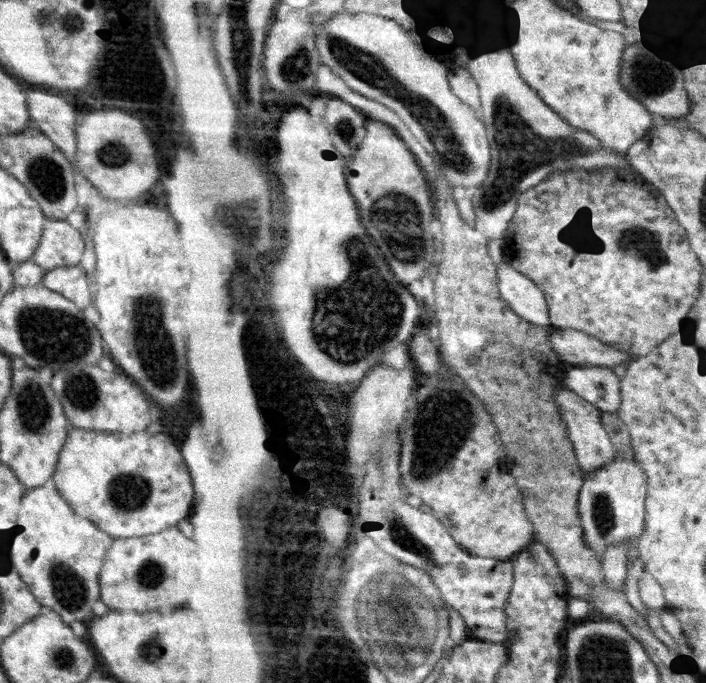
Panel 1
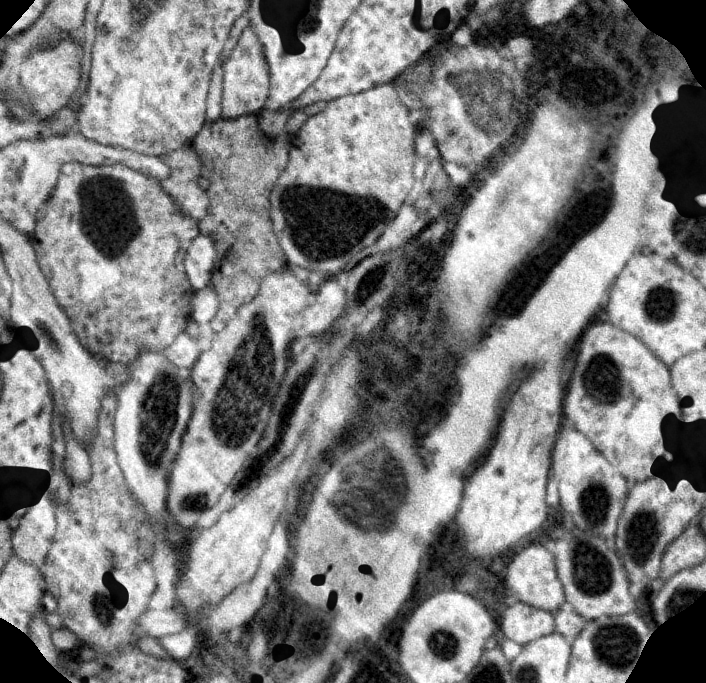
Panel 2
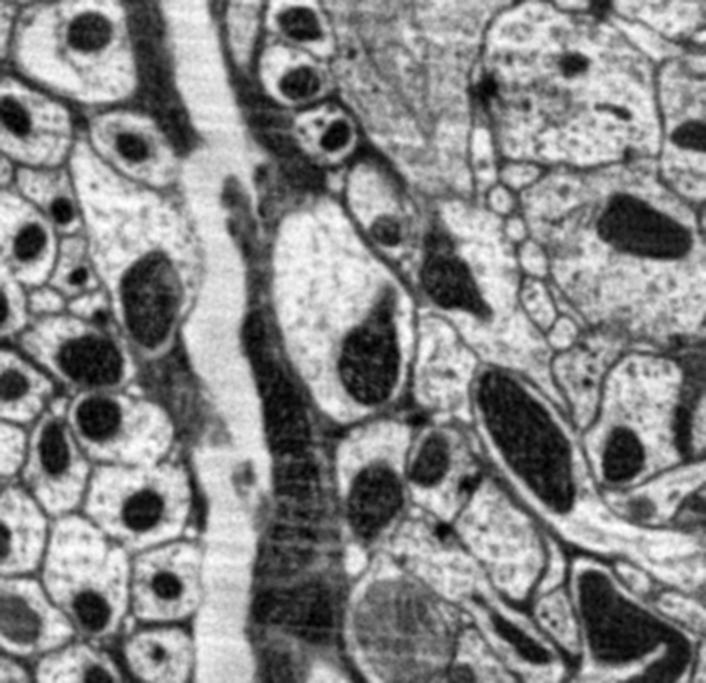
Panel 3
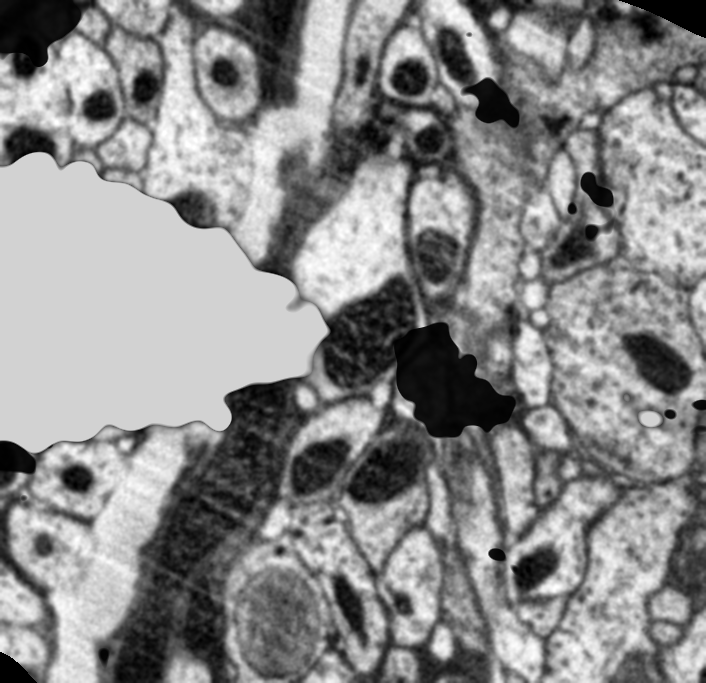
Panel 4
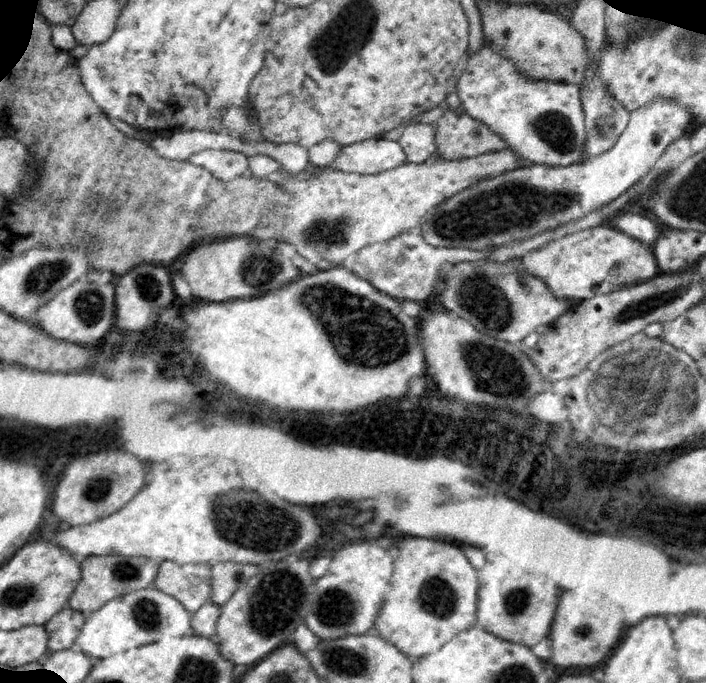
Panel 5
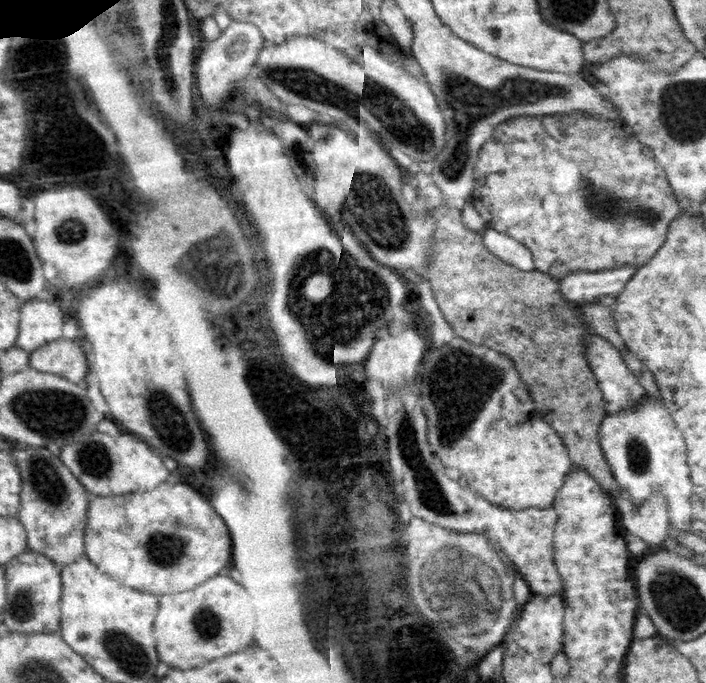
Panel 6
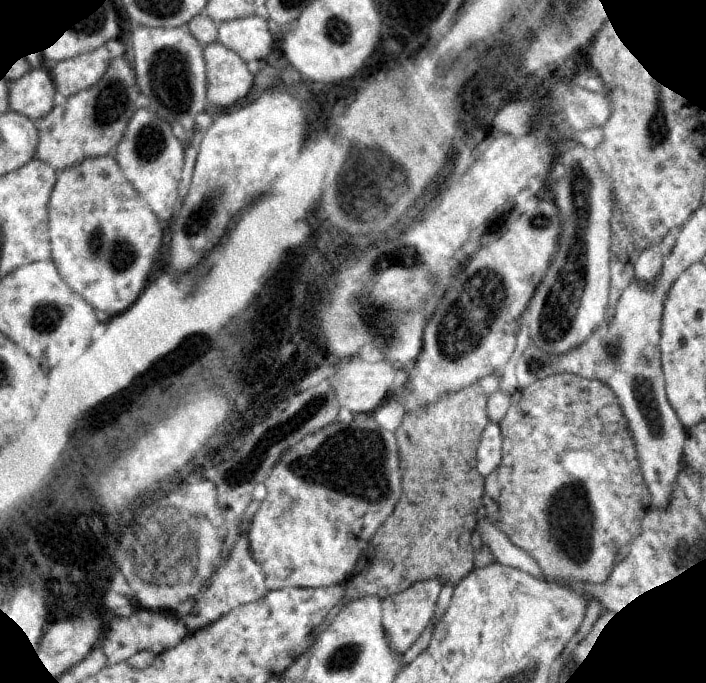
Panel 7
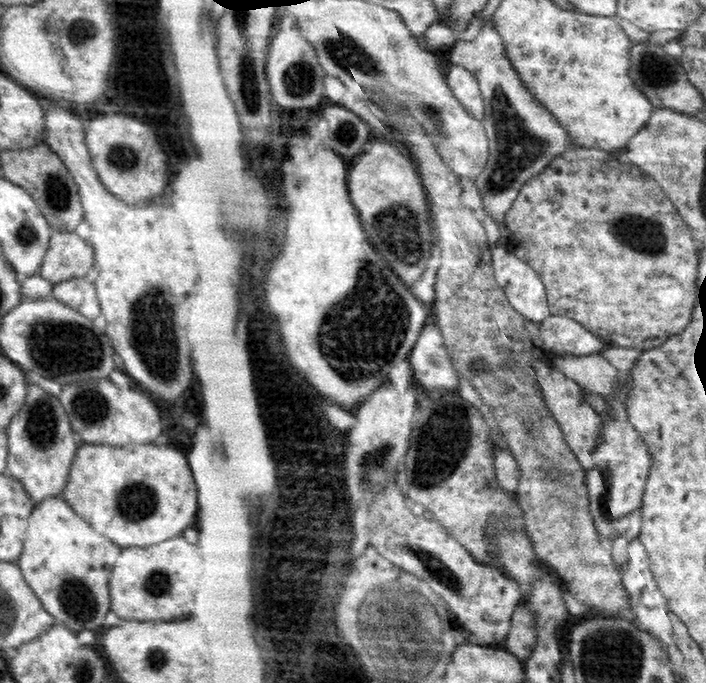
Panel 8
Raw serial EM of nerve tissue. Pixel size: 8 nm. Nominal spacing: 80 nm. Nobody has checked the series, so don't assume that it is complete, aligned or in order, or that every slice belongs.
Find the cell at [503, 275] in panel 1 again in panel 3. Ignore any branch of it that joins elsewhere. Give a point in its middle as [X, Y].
[535, 296]

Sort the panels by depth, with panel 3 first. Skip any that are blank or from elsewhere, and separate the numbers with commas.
3, 5, 4, 8, 1, 6, 7, 2

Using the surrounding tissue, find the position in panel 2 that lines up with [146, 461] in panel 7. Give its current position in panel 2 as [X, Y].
[530, 180]

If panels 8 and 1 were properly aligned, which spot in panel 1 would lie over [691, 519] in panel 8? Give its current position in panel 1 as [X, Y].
[694, 526]

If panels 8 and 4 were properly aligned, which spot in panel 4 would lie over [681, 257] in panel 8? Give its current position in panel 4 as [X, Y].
[687, 407]

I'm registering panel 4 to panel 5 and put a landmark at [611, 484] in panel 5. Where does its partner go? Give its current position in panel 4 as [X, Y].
[188, 586]

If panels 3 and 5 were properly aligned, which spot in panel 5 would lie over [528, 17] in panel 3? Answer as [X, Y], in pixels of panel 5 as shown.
[104, 69]

